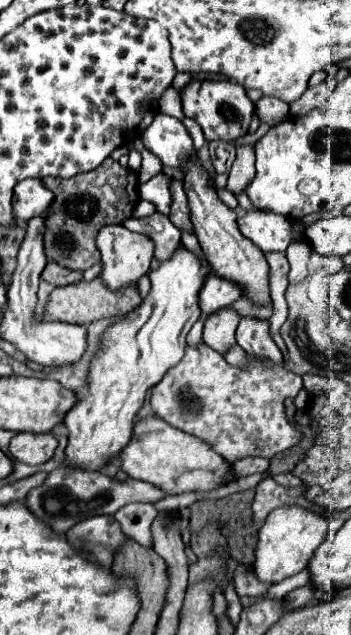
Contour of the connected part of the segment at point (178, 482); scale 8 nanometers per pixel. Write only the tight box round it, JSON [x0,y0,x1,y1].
[120,417,236,495]

